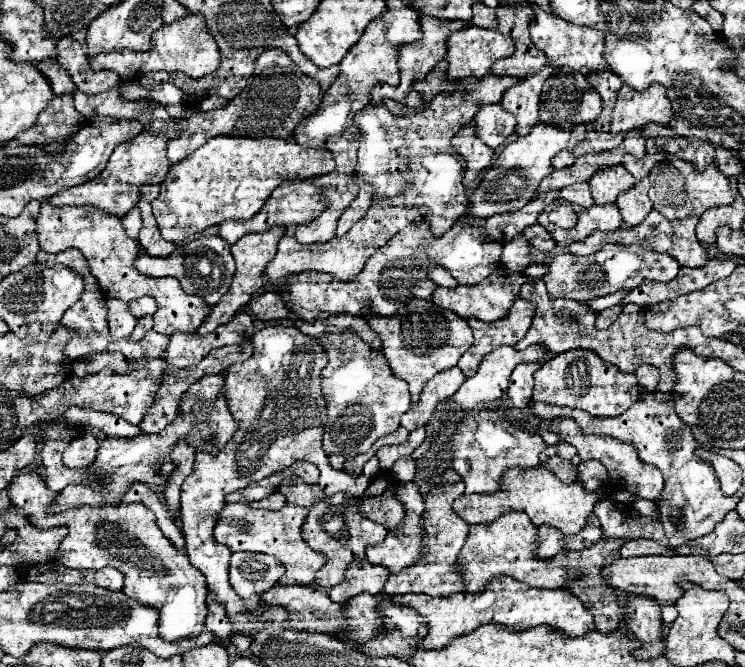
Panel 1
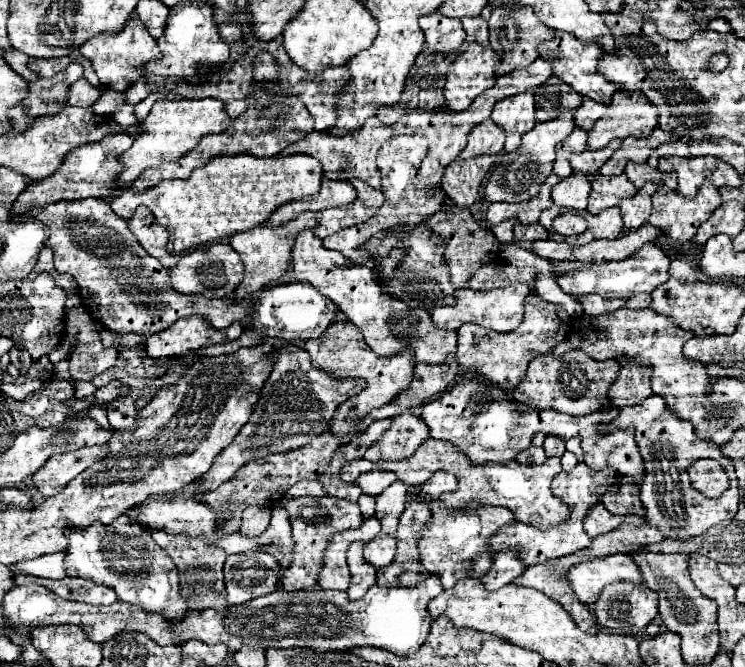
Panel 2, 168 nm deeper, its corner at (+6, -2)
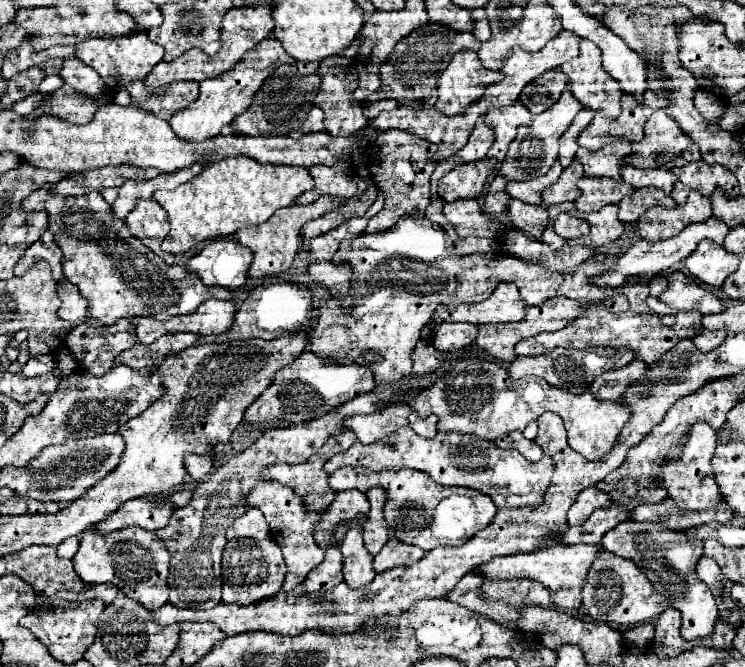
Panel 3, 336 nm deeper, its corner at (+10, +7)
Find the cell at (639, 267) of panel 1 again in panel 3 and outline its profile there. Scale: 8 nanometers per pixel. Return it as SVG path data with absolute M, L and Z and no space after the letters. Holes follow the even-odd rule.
M710 217L708 221L704 223L698 223L698 225L688 225L678 237L672 237L672 239L664 239L664 241L656 241L656 243L648 243L648 241L638 241L634 243L622 257L618 257L618 261L614 263L614 269L608 271L606 275L600 275L600 277L594 277L594 283L596 285L602 285L602 287L614 287L614 291L620 291L622 285L626 283L628 277L632 275L644 275L646 281L650 281L654 275L662 275L662 271L666 271L668 267L672 267L674 263L686 259L696 247L700 241L704 239L710 239L714 241L716 245L722 245L724 243L724 237L728 235L728 227L722 219L718 217Z

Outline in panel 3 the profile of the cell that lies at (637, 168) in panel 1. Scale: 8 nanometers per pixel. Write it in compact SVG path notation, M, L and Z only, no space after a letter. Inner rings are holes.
M634 165L622 167L622 179L630 183L632 187L658 187L664 193L670 193L674 189L676 177L672 171L664 169L636 169Z

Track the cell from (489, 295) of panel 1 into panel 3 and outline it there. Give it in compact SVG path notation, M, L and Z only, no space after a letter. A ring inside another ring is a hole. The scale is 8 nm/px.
M498 285L494 293L472 305L440 305L438 307L438 317L444 321L466 321L466 323L510 323L510 321L522 321L524 317L524 307L526 303L522 301L518 289L514 285Z

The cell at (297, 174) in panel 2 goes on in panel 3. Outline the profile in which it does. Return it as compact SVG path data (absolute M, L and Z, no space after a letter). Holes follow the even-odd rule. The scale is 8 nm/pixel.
M226 157L208 165L188 183L174 191L158 191L154 199L168 213L170 233L162 241L164 253L186 253L202 241L234 235L242 227L266 221L276 209L290 207L314 181L304 167L288 165L260 165L250 157Z

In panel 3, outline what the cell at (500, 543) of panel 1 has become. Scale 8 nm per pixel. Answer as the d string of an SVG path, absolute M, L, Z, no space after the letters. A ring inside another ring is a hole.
M342 467L330 473L328 485L332 491L340 493L346 489L368 491L372 487L382 487L386 491L384 503L384 519L388 529L392 529L392 537L402 543L412 543L430 551L440 545L464 545L470 537L476 535L478 529L484 529L494 513L496 505L484 493L466 487L442 487L424 473L402 469L402 471L370 471L364 467Z

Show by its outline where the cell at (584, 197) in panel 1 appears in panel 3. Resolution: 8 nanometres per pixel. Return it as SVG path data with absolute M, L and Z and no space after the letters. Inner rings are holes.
M574 161L570 167L566 167L560 175L560 179L550 185L548 189L544 189L542 193L542 199L544 203L548 205L554 205L554 203L564 203L564 201L576 201L578 199L578 187L576 187L576 181L584 175L582 171L582 165L580 161Z

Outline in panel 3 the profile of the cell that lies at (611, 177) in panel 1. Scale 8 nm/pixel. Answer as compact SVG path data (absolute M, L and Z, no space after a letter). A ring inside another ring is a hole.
M582 177L578 181L580 197L574 201L578 211L592 213L600 211L604 205L610 203L620 203L626 195L630 195L634 189L632 185L624 181L610 181L610 179L600 179L600 177Z

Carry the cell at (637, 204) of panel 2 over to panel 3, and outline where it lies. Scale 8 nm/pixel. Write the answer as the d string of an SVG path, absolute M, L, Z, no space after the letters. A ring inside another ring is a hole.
M644 187L644 189L636 189L632 195L624 197L618 207L620 207L620 213L618 213L618 219L624 221L624 223L632 223L632 221L638 221L638 217L642 217L650 205L660 205L660 207L666 207L666 209L674 209L674 199L666 193L662 193L660 189L650 189L650 187Z

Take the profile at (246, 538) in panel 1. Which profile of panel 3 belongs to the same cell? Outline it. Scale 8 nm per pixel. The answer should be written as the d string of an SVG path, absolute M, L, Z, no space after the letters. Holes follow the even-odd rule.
M134 499L120 505L106 521L94 525L94 531L100 535L108 535L112 531L120 531L126 527L140 527L146 531L162 529L170 519L170 505L166 501L148 501L148 499Z

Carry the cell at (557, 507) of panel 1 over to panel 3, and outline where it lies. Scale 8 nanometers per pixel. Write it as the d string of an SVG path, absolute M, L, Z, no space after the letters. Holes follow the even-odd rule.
M406 427L370 445L354 443L348 451L338 453L330 461L326 461L324 471L332 473L334 469L340 469L346 465L360 465L372 471L416 469L426 473L438 485L476 489L488 495L496 507L540 505L554 473L554 463L550 461L550 457L544 457L538 463L530 463L518 451L500 449L488 439L478 439L474 435L462 435L462 433L438 433L434 439L424 439Z

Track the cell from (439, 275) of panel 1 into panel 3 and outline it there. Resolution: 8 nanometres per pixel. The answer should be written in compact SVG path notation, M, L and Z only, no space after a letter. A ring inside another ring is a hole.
M402 217L402 221L404 221L404 227L400 227L400 229L398 229L398 223L396 223L396 229L392 227L392 229L388 229L388 231L372 233L372 235L370 235L370 233L364 233L362 237L356 237L356 239L344 239L344 241L340 243L340 249L334 253L332 263L348 263L348 265L352 267L352 277L350 277L352 299L354 299L352 309L356 307L356 311L350 311L350 315L334 315L334 313L326 313L326 315L320 315L320 317L318 317L318 325L316 325L316 329L312 331L312 335L310 335L310 349L312 349L314 355L318 355L318 357L326 357L326 359L336 359L336 361L342 361L342 363L346 363L346 361L348 361L348 363L354 363L354 361L356 361L356 363L364 363L364 361L362 361L362 349L372 349L372 353L378 353L378 355L382 357L382 361L370 365L370 369L374 371L374 379L376 379L376 381L382 381L382 379L402 379L402 377L406 377L406 375L412 373L412 361L410 361L410 357L412 357L414 345L416 345L416 341L420 339L420 329L428 323L428 319L432 317L432 313L436 311L436 307L438 307L438 305L478 303L478 301L490 297L490 293L496 289L498 283L514 283L514 285L518 287L518 291L520 291L520 297L526 301L526 305L540 305L540 303L544 303L546 299L550 299L550 297L560 297L560 295L562 295L562 297L576 300L580 303L586 303L593 300L603 301L614 293L626 293L626 297L628 301L630 301L630 309L632 309L634 313L652 313L652 309L646 305L646 299L650 297L650 289L648 289L648 283L646 283L644 277L630 277L620 291L614 291L610 287L597 286L596 284L591 283L589 279L607 273L612 267L608 267L608 270L606 271L597 272L596 261L594 258L582 263L581 267L572 273L546 273L544 269L538 269L538 265L522 265L522 261L514 261L512 257L502 257L502 255L498 255L498 253L472 253L472 255L458 255L456 249L454 249L454 243L450 245L450 237L448 237L448 233L446 233L444 229L434 227L434 225L430 225L428 221L424 221L424 219L416 219L416 217Z

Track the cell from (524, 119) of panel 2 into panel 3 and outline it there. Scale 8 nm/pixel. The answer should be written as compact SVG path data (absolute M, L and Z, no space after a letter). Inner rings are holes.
M518 101L510 107L500 107L500 109L490 109L490 113L484 115L486 125L494 131L493 145L487 153L488 159L504 161L508 147L516 137L516 129L520 125L530 125L532 123L532 113L518 105Z

